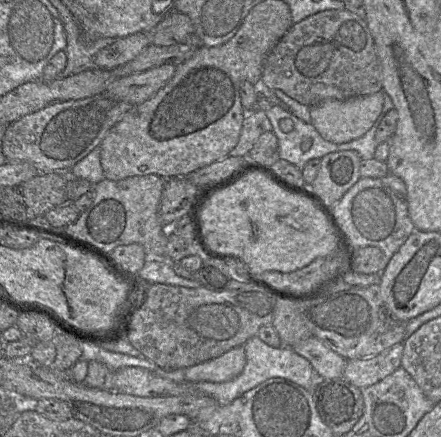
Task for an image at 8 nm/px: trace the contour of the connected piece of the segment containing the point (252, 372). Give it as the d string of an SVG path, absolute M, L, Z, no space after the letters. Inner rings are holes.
M256 334L244 343L246 363L242 372L235 378L225 382L201 381L191 383L194 390L214 398L220 405L226 405L245 392L256 387L260 383L270 378L285 378L297 385L313 392L313 385L310 383L313 367L311 363L303 356L296 353L292 347L281 345L280 347L271 347L263 342Z

